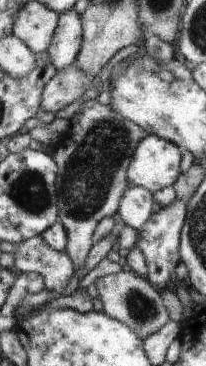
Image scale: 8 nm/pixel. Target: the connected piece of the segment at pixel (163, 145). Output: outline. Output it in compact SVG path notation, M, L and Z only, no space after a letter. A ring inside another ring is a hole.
M150 134L141 142L129 169L129 183L143 186L153 193L176 186L182 174L180 146L168 139Z

